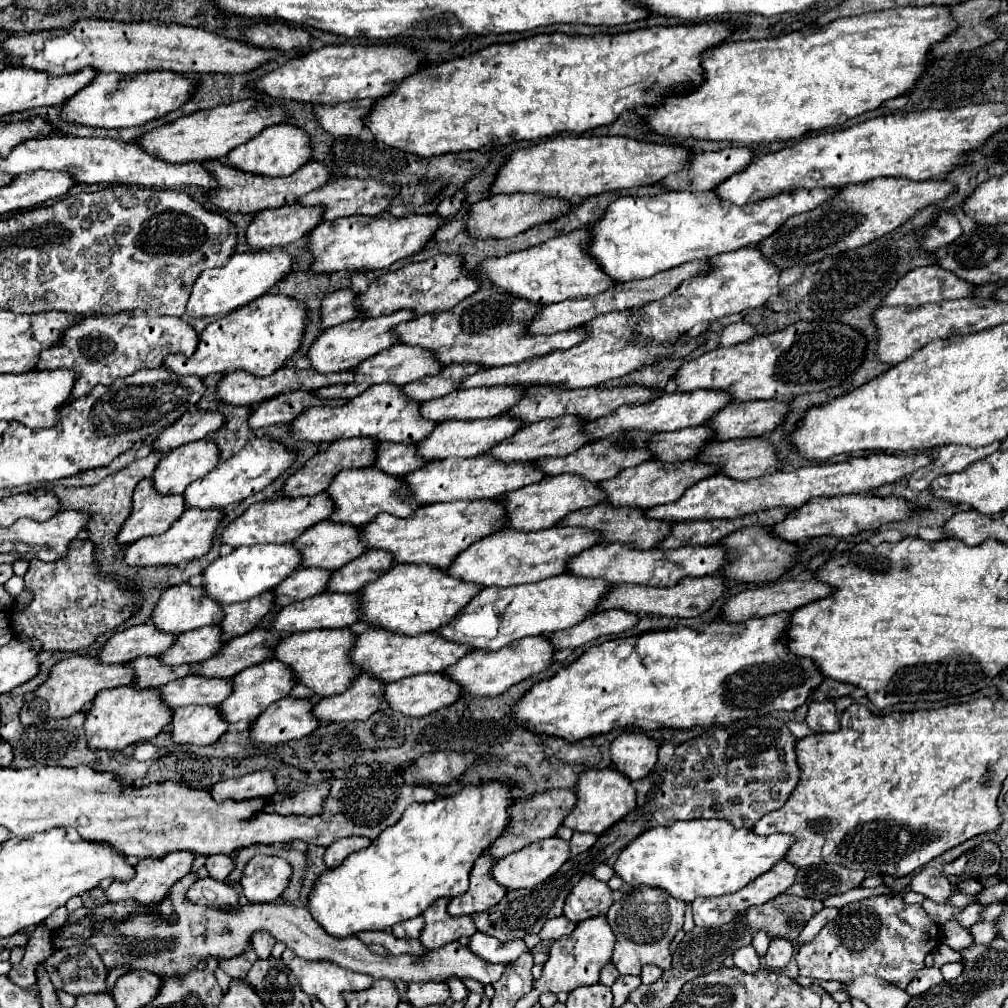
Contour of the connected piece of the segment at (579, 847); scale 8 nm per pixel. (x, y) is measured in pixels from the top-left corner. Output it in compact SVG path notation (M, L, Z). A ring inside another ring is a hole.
M574 832L572 840L570 840L570 854L576 856L584 850L588 850L592 844L596 842L596 836L594 834L584 834L584 832Z

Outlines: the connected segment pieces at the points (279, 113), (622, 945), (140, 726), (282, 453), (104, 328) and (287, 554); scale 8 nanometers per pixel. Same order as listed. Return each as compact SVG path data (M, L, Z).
M242 100L228 106L218 106L210 110L200 110L190 116L178 118L170 124L158 126L144 136L136 140L138 146L142 146L150 156L160 158L164 162L200 162L200 160L220 160L224 158L232 148L248 142L256 134L260 134L262 128L270 124L278 124L284 120L284 110L278 106L262 106L256 100Z
M638 886L624 894L608 910L608 922L616 934L616 946L612 954L612 964L620 974L638 976L644 964L656 964L662 970L670 966L670 944L678 930L684 926L684 902L672 898L666 890Z
M120 686L102 690L84 714L86 742L92 750L124 750L130 744L152 740L160 730L168 726L172 710L160 702L158 690L132 690L130 686Z
M260 438L260 440L248 442L236 456L218 464L202 480L192 482L184 490L184 504L188 508L200 508L200 510L210 510L210 508L224 510L230 504L242 502L244 498L264 490L270 482L274 482L290 466L292 460L294 460L294 456L272 438Z
M130 310L130 312L112 314L112 316L96 314L96 316L82 318L74 326L68 326L64 330L62 338L54 346L40 352L34 370L54 370L54 368L74 370L76 382L74 382L72 394L68 398L72 402L72 400L78 400L82 396L88 396L92 392L92 388L98 384L110 386L118 376L130 376L142 368L160 368L164 356L168 356L168 354L192 356L192 352L196 350L196 344L198 344L198 334L194 332L194 328L176 316L148 316L142 310Z
M264 544L264 546L246 546L236 548L234 552L216 558L202 572L202 590L208 598L218 604L234 604L244 602L262 592L278 586L288 574L292 574L300 566L300 554L292 544Z

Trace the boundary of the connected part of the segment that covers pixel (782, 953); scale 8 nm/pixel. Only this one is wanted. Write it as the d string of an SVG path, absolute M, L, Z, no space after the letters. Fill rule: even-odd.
M774 938L774 940L770 942L770 948L768 948L766 956L764 956L766 966L768 966L770 970L782 970L782 968L786 968L786 964L788 964L790 958L792 958L792 952L794 952L794 948L792 948L792 942L790 942L790 940Z

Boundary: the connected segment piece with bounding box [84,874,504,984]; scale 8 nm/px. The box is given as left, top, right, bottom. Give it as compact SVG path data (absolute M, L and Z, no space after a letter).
M186 874L180 882L176 882L166 898L170 898L172 908L176 912L176 920L162 920L156 912L150 908L140 908L128 918L120 922L98 922L92 926L92 936L84 942L90 948L96 948L100 954L104 966L108 970L116 970L122 966L128 966L128 970L148 970L162 976L184 976L192 970L198 970L198 962L208 958L234 958L244 952L244 948L250 944L250 938L254 932L270 932L278 942L282 942L286 948L294 950L300 958L306 960L328 960L334 962L346 970L364 972L374 978L390 978L390 980L404 980L410 982L422 982L422 980L436 980L442 982L450 976L456 978L474 978L482 984L492 984L500 978L504 966L502 964L490 964L472 954L466 946L452 942L448 946L442 946L440 950L428 952L424 958L412 958L408 954L396 956L376 956L368 950L368 946L358 938L332 938L322 930L322 926L312 918L312 914L306 908L294 906L294 904L238 904L232 910L230 908L218 908L218 906L198 906L186 898L188 888L196 882L196 874Z

